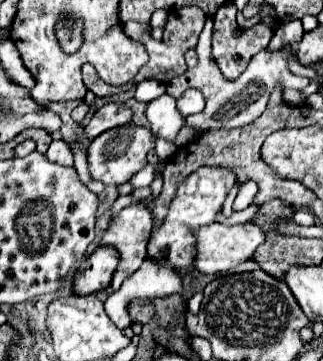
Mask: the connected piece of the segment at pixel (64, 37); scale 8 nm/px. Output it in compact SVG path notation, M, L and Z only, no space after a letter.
M66 18L56 24L56 36L63 51L67 54L75 53L83 42L82 36L83 21L74 20L73 18Z

